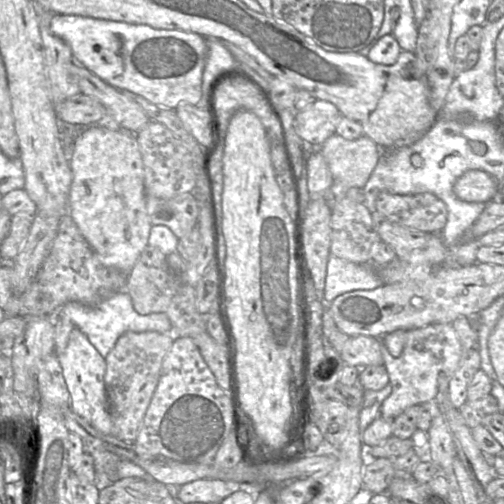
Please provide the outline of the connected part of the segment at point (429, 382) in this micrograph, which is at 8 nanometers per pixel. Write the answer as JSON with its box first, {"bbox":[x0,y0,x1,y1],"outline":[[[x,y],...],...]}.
{"bbox":[379,322,462,419],"outline":[[[452,322],[435,323],[408,330],[399,356],[393,356],[389,350],[382,345],[381,347],[383,364],[392,386],[390,395],[383,401],[379,411],[379,416],[384,419],[395,419],[410,406],[434,402],[438,395],[440,374],[453,377],[462,354],[462,344]]]}

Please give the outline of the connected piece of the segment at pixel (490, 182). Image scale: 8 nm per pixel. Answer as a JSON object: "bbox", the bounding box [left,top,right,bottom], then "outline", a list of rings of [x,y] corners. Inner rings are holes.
{"bbox":[453,170,500,203],"outline":[[[469,170],[462,174],[453,186],[453,192],[465,202],[489,203],[498,196],[500,184],[489,173]]]}

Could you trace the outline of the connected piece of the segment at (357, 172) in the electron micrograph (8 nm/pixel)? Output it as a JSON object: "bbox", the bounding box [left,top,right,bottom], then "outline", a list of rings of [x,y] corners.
{"bbox":[320,134,381,189],"outline":[[[337,134],[320,147],[333,180],[346,187],[363,189],[381,156],[378,145],[366,136],[346,140]]]}

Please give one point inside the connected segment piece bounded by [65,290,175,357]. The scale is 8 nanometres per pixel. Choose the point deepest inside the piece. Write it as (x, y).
(103, 324)

